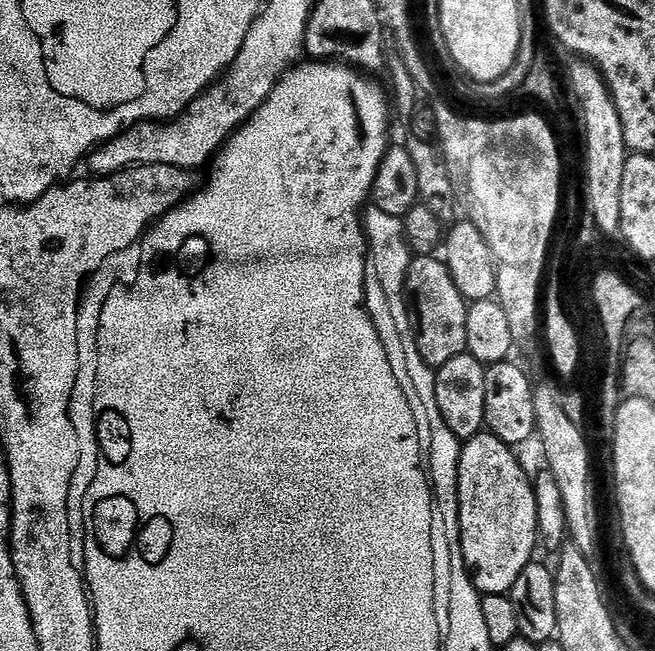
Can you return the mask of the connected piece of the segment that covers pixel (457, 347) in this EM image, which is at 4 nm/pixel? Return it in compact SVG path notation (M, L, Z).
M416 254L410 262L406 295L411 300L410 328L418 353L433 370L446 366L450 358L465 355L466 314L469 301L454 286L447 263L436 254Z

